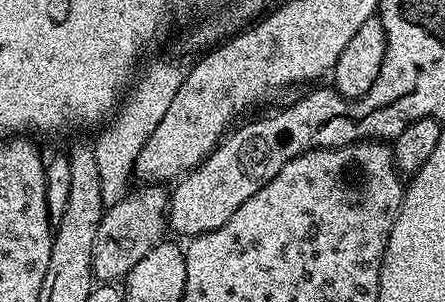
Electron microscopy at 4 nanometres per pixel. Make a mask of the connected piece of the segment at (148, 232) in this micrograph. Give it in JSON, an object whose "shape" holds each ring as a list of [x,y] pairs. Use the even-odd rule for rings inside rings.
{"shape":[[[147,184],[143,190],[129,192],[117,204],[103,211],[101,228],[97,228],[97,240],[93,240],[93,260],[91,272],[99,284],[115,284],[126,279],[127,273],[154,246],[164,241],[169,230],[169,194],[162,185]]]}

